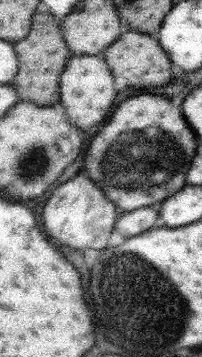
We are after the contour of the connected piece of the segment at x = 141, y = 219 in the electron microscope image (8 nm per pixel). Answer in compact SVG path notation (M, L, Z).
M156 206L138 207L133 211L122 212L115 221L115 227L107 238L107 247L115 247L127 238L151 229L157 223Z

